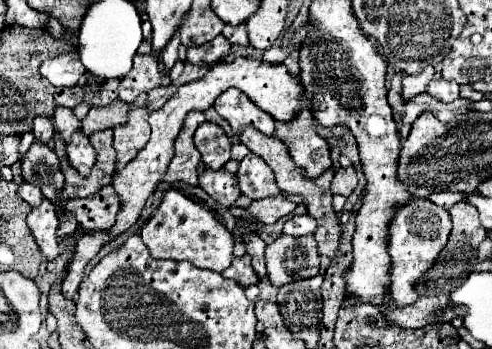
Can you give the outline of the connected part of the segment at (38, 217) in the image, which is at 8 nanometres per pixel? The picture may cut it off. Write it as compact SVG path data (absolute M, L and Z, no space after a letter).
M44 199L40 203L40 207L34 207L28 213L26 223L28 223L40 251L48 259L56 259L56 255L60 253L60 243L58 243L58 235L56 235L56 227L58 227L56 205L52 201Z

